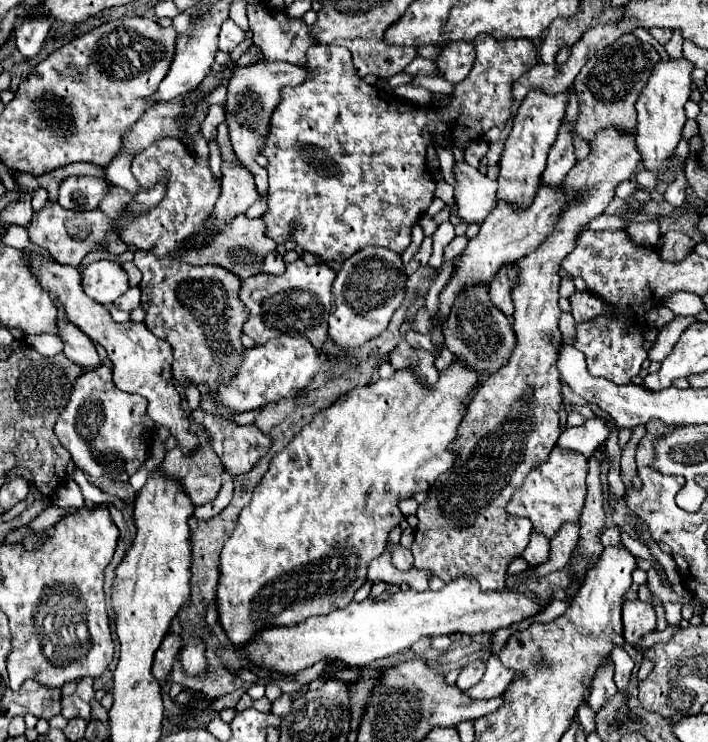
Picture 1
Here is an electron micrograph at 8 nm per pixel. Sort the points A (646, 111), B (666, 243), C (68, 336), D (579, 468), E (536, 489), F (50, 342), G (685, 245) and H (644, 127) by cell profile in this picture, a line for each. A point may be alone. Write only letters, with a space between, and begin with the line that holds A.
A H
B G
C
D E
F

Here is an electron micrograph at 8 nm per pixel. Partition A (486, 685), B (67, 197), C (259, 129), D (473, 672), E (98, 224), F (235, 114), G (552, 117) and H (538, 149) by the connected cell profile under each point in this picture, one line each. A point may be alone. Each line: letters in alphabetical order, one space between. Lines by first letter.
A
B
C F
D
E
G H

